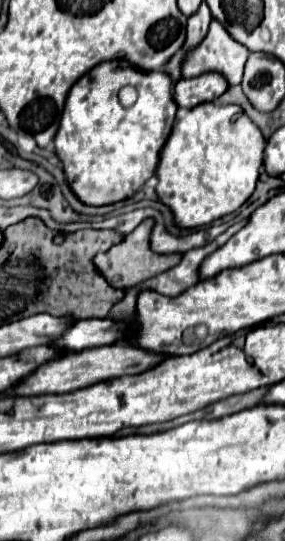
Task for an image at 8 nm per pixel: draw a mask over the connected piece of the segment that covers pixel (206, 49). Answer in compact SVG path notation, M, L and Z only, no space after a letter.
M214 18L206 38L186 54L182 62L182 78L194 78L212 70L224 74L230 86L240 84L248 54L248 48L236 42Z

